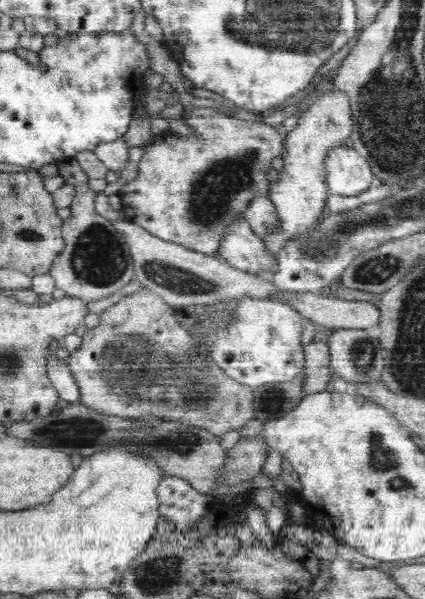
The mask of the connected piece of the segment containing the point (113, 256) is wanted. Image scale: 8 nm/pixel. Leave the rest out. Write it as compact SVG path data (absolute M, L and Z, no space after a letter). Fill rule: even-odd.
M75 157L57 162L59 176L76 186L76 198L70 204L70 216L62 224L65 246L55 258L48 273L55 279L56 288L66 291L69 296L90 302L107 298L127 286L136 278L133 257L129 243L113 223L101 216L94 207L94 192L89 189L89 178Z

